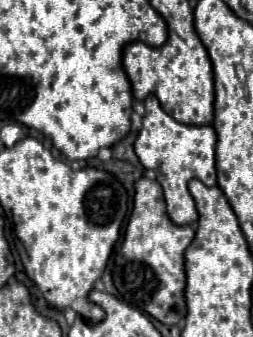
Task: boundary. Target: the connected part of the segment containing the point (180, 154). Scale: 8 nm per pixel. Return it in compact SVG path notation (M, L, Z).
M150 95L144 105L150 113L144 117L142 129L134 143L136 155L146 169L156 171L156 179L164 189L170 219L176 225L192 225L198 219L198 211L188 191L188 181L196 178L208 187L216 185L216 131L212 125L196 127L174 121L168 113L164 113L154 95Z

